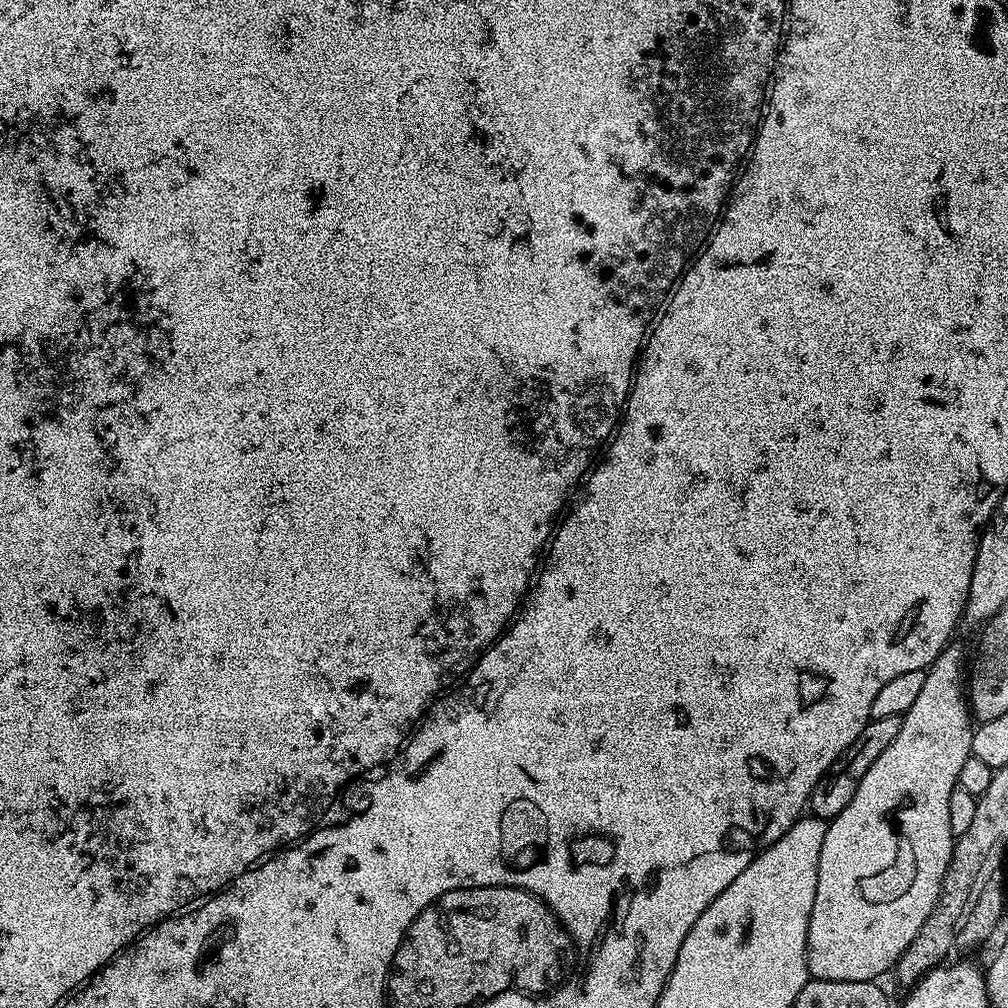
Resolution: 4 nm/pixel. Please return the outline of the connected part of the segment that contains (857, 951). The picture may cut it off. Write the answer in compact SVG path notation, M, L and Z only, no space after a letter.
M945 650L945 651L943 651L943 652L941 652L941 653L940 653L940 656L939 656L939 658L937 658L937 659L936 659L936 660L935 660L935 661L934 661L934 663L932 663L932 666L931 666L931 668L929 668L929 669L927 669L927 671L926 671L926 682L925 682L925 683L924 683L924 685L923 685L923 686L922 686L922 691L921 691L921 693L919 693L919 694L918 694L918 698L917 698L917 700L915 700L915 702L914 702L914 706L910 706L910 710L909 710L909 711L908 711L908 712L907 712L907 714L905 714L905 716L903 716L903 717L902 717L902 719L901 719L901 722L900 722L900 729L899 729L899 730L898 730L898 738L894 738L894 742L890 742L890 746L886 746L886 750L882 750L882 754L881 754L881 755L880 755L880 757L879 757L879 758L878 758L878 762L874 762L874 766L870 766L870 770L866 770L866 778L862 778L862 782L858 782L858 790L854 790L854 798L850 798L850 802L849 802L849 803L848 803L848 805L847 805L847 806L846 806L846 810L842 810L842 811L841 811L841 812L840 812L840 813L839 813L839 814L838 814L838 815L837 815L837 816L835 816L835 818L834 818L834 819L832 819L832 820L829 820L829 821L828 821L828 829L827 829L827 830L826 830L826 842L822 842L822 858L818 858L818 890L817 890L817 891L816 891L816 893L815 893L815 894L814 894L814 910L813 910L813 911L812 911L812 913L811 913L811 914L810 914L810 926L809 926L809 927L808 927L808 970L809 970L809 973L811 973L811 975L812 975L812 976L813 976L813 977L815 977L815 979L817 979L817 980L841 980L841 981L842 981L842 982L858 982L858 981L859 981L859 980L871 980L871 981L875 981L875 980L876 980L876 979L877 979L877 978L880 978L880 977L876 977L876 976L880 976L880 975L882 975L882 974L883 974L883 972L888 972L888 973L891 973L891 972L892 972L892 971L893 971L893 969L895 969L895 967L896 967L896 964L897 964L897 963L898 963L898 961L899 961L899 960L900 960L900 959L901 959L901 958L902 958L902 954L903 954L903 953L904 953L904 952L905 952L905 951L906 951L906 950L907 950L907 949L908 949L908 947L909 947L909 946L910 946L910 944L911 944L911 943L912 943L912 942L914 942L914 938L918 938L918 934L919 934L919 933L920 933L920 931L921 931L921 930L922 930L922 926L923 926L923 925L924 925L924 923L925 923L925 922L926 922L926 920L927 920L927 919L928 919L928 918L930 918L930 914L931 914L931 913L932 913L932 911L934 911L934 909L936 909L936 903L937 903L937 902L938 902L938 901L940 901L940 894L941 894L941 892L943 892L943 890L944 890L944 875L946 875L946 874L947 874L947 872L948 872L948 867L949 867L949 866L950 866L950 862L951 862L951 861L952 861L952 849L953 849L953 847L954 847L954 837L953 837L953 835L952 835L952 831L951 831L951 830L950 830L950 794L951 794L951 793L952 793L952 792L953 792L953 790L955 790L955 788L957 788L957 787L958 787L958 785L959 785L959 783L960 783L960 775L961 775L961 774L962 774L962 765L964 765L964 763L966 763L966 758L967 758L967 757L968 757L968 756L970 756L970 755L972 755L972 734L973 734L973 731L974 731L974 720L973 720L973 717L972 717L972 716L971 716L971 715L970 715L970 705L969 705L969 703L968 703L968 701L967 701L967 699L966 699L966 684L965 684L965 681L964 681L964 680L963 680L963 679L962 679L962 672L961 672L961 676L960 676L960 656L959 656L959 654L958 654L958 653L956 653L956 652L952 652L952 651L953 651L953 650Z

